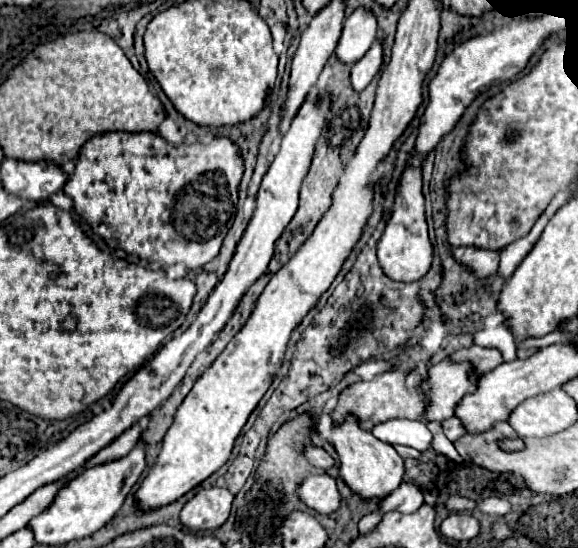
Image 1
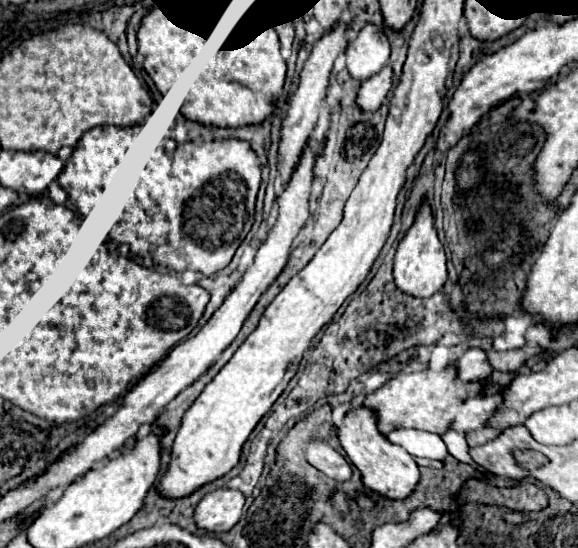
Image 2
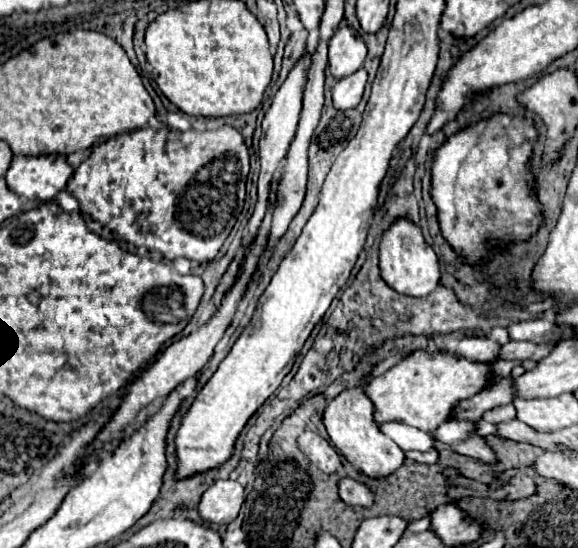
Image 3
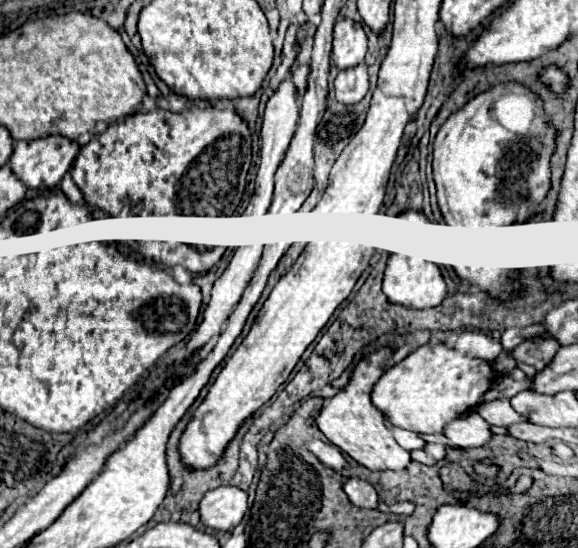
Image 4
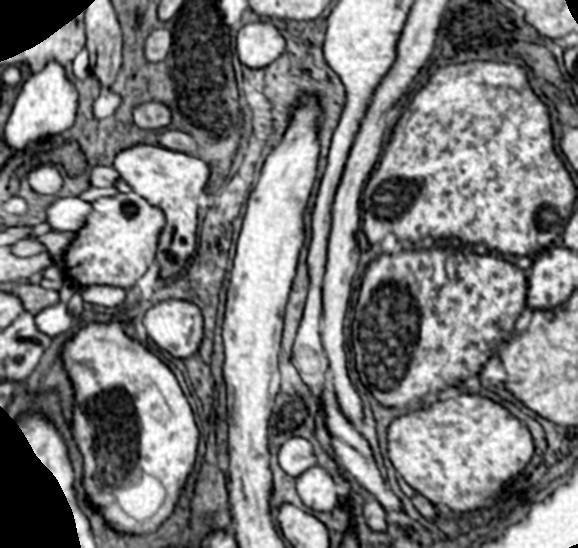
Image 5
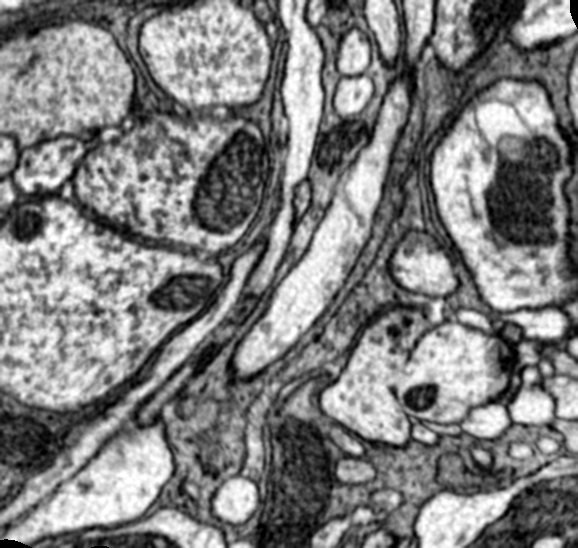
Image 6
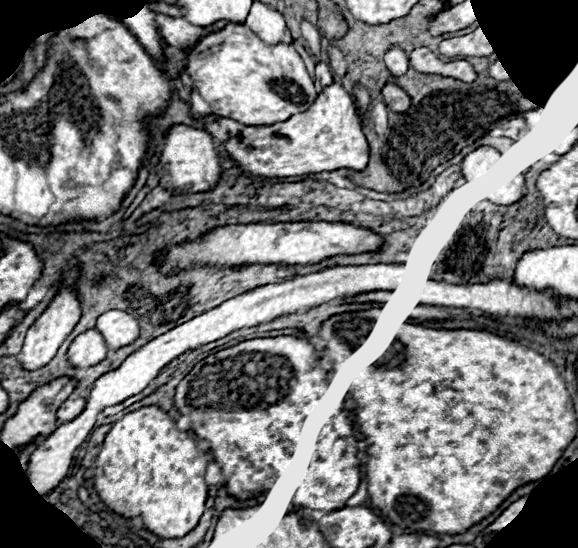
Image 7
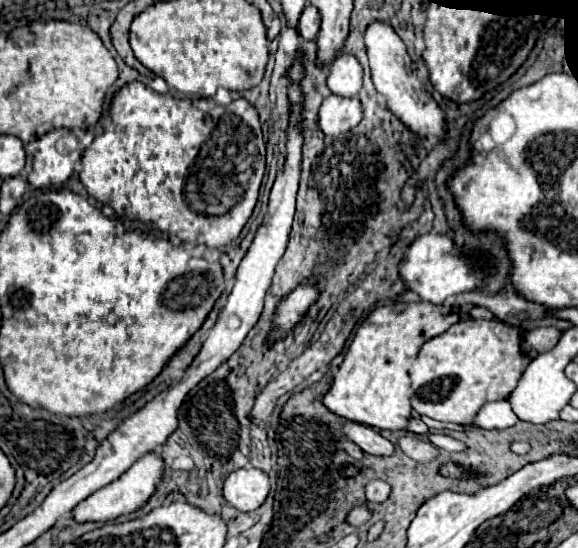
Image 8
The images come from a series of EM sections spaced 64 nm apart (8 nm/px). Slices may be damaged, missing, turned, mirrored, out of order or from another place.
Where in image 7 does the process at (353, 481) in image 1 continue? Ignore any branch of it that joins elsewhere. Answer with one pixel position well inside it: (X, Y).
(325, 135)

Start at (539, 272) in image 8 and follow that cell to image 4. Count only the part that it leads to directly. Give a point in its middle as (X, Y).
(493, 153)

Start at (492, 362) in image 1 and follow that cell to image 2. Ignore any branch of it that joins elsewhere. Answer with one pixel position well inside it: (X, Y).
(510, 361)

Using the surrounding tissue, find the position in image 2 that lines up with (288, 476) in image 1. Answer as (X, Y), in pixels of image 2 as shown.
(297, 483)

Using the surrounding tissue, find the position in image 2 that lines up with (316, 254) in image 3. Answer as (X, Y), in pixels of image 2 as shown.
(331, 269)

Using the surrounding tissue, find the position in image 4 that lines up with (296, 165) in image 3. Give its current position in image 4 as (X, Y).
(299, 156)

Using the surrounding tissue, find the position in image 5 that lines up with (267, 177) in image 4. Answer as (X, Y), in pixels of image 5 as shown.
(337, 358)

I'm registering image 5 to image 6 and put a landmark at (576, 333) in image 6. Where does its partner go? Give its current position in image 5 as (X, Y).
(16, 324)

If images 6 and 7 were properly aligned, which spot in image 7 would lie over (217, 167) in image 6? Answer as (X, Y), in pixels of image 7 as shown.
(237, 401)

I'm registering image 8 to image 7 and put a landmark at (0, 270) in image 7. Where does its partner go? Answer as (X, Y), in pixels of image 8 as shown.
(464, 52)

